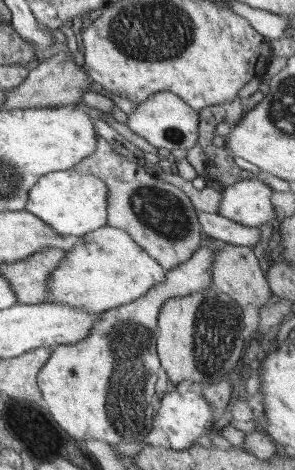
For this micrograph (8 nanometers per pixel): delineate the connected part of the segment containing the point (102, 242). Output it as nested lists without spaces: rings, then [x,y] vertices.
[[[111,227],[87,233],[75,247],[66,252],[62,263],[48,279],[49,303],[66,304],[87,312],[103,314],[129,304],[149,292],[156,284],[166,282],[166,269],[135,244],[130,233]]]

